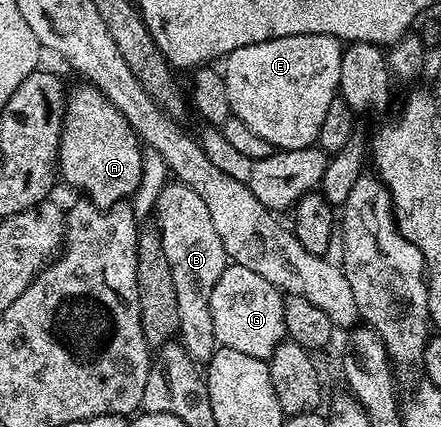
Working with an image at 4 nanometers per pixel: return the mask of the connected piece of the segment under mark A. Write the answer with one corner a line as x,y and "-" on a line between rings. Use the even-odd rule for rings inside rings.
81,83
66,96
64,125
61,127
60,153
58,168
62,180
73,187
81,189
81,193
96,204
97,207
108,209
124,202
125,197
133,194
143,177
143,147
134,127
130,125
123,113
96,86

